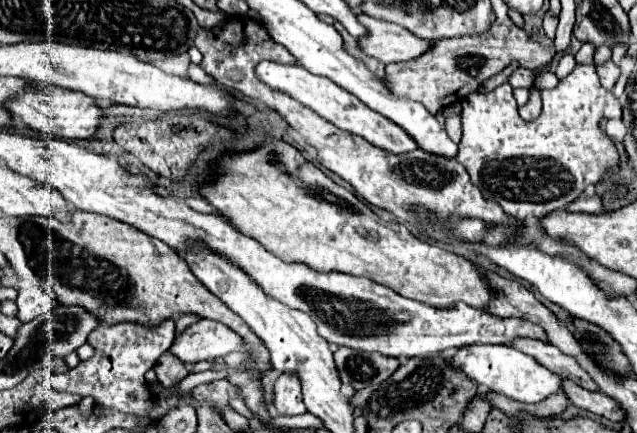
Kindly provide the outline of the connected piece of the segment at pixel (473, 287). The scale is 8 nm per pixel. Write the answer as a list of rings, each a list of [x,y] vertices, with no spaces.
[[[266,140],[266,144],[254,152],[226,156],[218,162],[218,176],[212,184],[200,188],[202,196],[232,222],[234,228],[256,238],[266,250],[286,258],[290,262],[302,262],[316,272],[342,272],[350,276],[366,276],[374,282],[390,286],[394,292],[426,302],[430,306],[452,306],[454,302],[466,302],[468,306],[484,308],[494,292],[486,286],[486,280],[476,266],[454,252],[448,252],[436,244],[428,244],[414,236],[406,226],[398,222],[380,220],[362,200],[352,192],[332,182],[322,170],[306,162],[302,154],[282,140]]]

